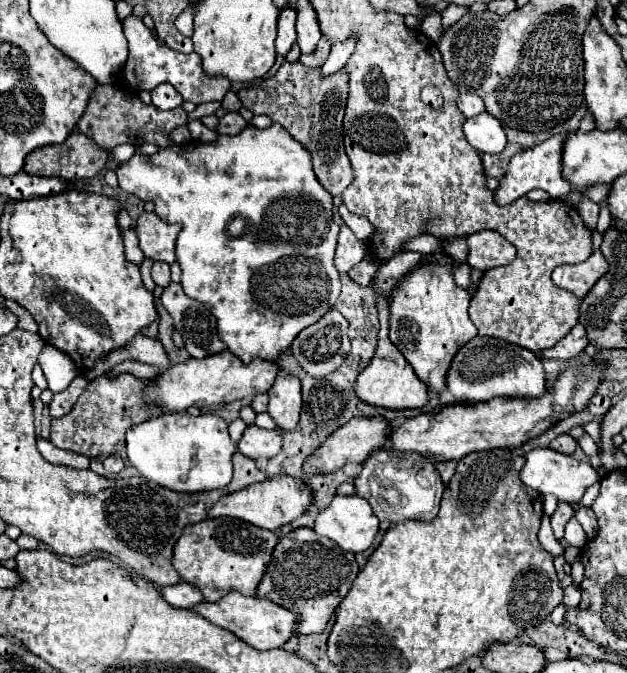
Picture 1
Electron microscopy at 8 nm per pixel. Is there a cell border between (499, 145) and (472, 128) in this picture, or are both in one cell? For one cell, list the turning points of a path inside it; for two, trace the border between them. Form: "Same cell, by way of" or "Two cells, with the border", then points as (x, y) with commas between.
Same cell, by way of (485, 141)

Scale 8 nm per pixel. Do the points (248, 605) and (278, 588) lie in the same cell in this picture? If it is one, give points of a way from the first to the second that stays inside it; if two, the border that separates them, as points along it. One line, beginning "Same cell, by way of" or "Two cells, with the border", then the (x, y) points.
Two cells, with the border (255, 595), (257, 598), (268, 598), (271, 602), (275, 602), (275, 604), (286, 608), (288, 611), (296, 613), (298, 618), (295, 622), (294, 635)

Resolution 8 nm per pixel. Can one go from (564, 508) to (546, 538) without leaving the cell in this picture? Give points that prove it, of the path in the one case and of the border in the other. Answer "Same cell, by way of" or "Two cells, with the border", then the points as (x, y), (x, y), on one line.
Two cells, with the border (550, 517), (550, 523), (555, 538), (558, 541), (560, 541)

